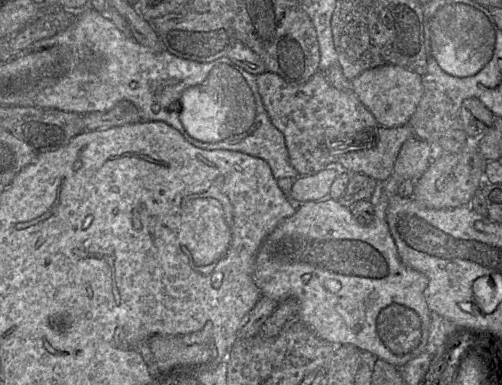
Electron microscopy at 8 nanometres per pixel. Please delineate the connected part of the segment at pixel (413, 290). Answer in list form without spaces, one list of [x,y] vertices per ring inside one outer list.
[[[412,137],[403,143],[392,174],[385,182],[379,182],[377,194],[370,200],[374,206],[374,219],[368,226],[358,224],[350,207],[329,195],[321,200],[301,203],[292,216],[283,220],[266,237],[258,250],[253,278],[261,296],[277,303],[295,300],[299,320],[319,338],[334,346],[355,346],[397,368],[425,352],[432,313],[424,297],[428,278],[402,263],[388,226],[387,208],[401,183],[408,179],[417,180],[429,164],[430,142]]]

